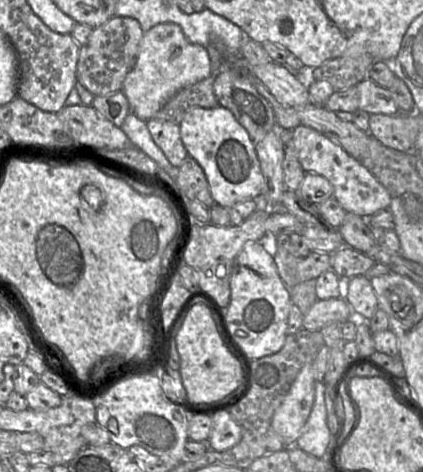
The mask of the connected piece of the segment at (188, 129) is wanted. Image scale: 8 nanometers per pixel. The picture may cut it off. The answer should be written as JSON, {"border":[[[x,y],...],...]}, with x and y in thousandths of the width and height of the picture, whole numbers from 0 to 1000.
{"border":[[[520,222],[504,229],[454,227],[421,265],[444,331],[480,358],[508,432],[546,439],[624,409],[624,375],[600,301],[544,233]]]}

